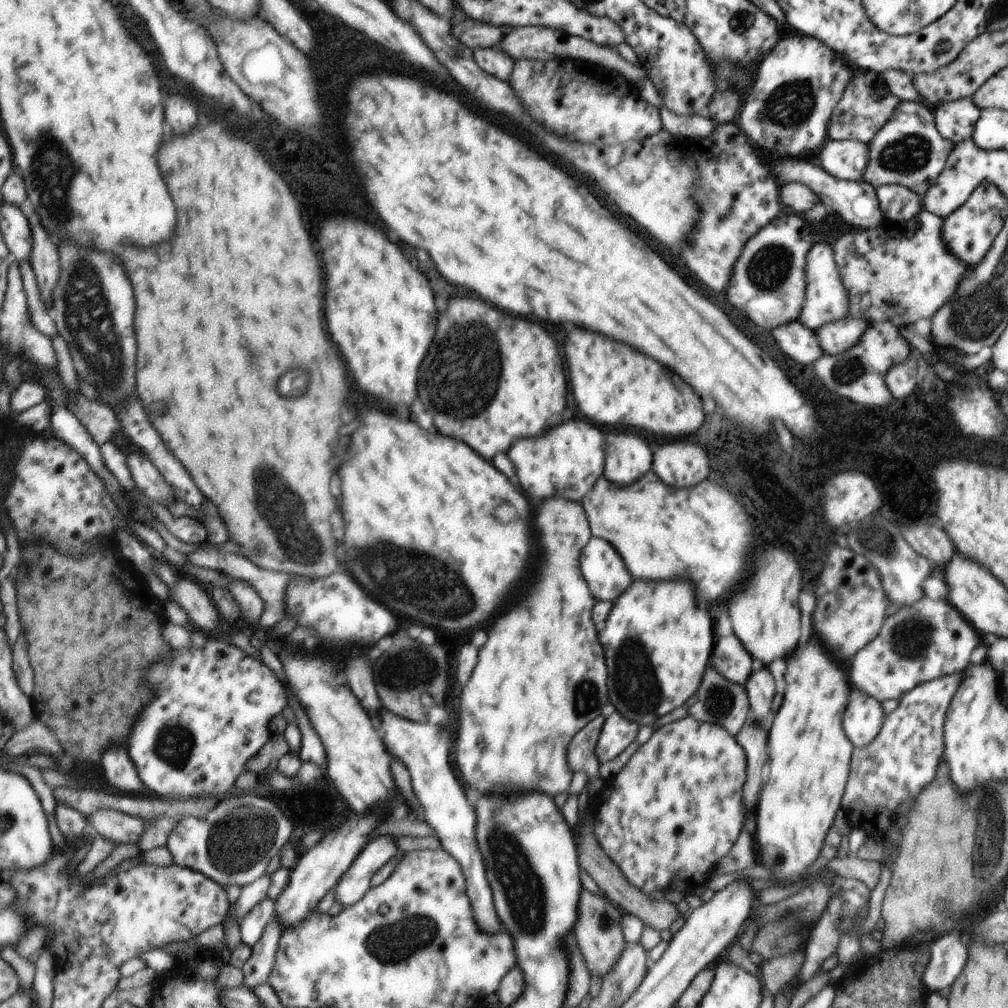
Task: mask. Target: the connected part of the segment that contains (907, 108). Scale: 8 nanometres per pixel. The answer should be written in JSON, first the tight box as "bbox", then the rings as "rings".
{"bbox":[862,100,954,196],"rings":[[[903,100],[898,107],[891,112],[890,120],[877,132],[869,145],[869,163],[863,172],[862,180],[871,184],[873,188],[885,185],[901,185],[915,192],[917,196],[925,195],[935,180],[939,172],[943,171],[947,156],[950,156],[951,148],[954,144],[945,140],[934,123],[933,111],[925,104],[917,101]]]}

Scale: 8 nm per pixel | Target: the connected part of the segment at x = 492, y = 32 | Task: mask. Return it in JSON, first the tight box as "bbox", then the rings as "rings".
{"bbox":[451,19,506,50],"rings":[[[471,19],[457,22],[451,26],[453,38],[463,42],[469,50],[495,46],[503,38],[505,31],[506,29],[503,27],[499,28],[499,26],[491,26],[491,24]]]}

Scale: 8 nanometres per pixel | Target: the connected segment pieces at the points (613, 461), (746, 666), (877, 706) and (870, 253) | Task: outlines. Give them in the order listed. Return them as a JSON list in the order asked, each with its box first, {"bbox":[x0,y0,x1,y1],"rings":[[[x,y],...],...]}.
[{"bbox":[607,432,652,488],"rings":[[[607,432],[607,476],[613,486],[623,488],[652,470],[647,442],[631,432]]]},{"bbox":[711,633,752,685],"rings":[[[731,633],[731,636],[723,636],[715,643],[715,652],[711,660],[712,669],[717,671],[723,678],[733,682],[733,684],[742,685],[751,674],[752,656],[741,646],[739,638]]]},{"bbox":[843,692,885,748],"rings":[[[851,692],[851,704],[847,704],[847,716],[843,716],[843,728],[847,728],[847,736],[855,740],[857,748],[873,742],[883,724],[885,713],[881,704],[861,692]]]},{"bbox":[835,206,967,326],"rings":[[[923,206],[919,216],[907,222],[889,222],[889,240],[887,240],[887,258],[885,258],[885,228],[877,226],[871,232],[869,230],[853,230],[849,234],[843,234],[839,238],[839,244],[835,242],[835,264],[839,264],[839,272],[843,276],[843,284],[847,284],[847,292],[851,292],[851,316],[853,318],[865,318],[865,320],[899,320],[903,326],[911,324],[917,318],[931,318],[941,304],[945,304],[953,292],[957,290],[957,284],[961,276],[967,272],[967,264],[957,260],[953,254],[947,252],[945,244],[941,242],[942,217],[935,213],[927,212]]]}]

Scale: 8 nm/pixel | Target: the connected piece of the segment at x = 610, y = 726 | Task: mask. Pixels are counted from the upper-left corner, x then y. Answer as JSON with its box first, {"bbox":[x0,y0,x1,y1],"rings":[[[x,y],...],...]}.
{"bbox":[594,710,638,764],"rings":[[[615,710],[604,718],[594,746],[594,753],[599,764],[609,762],[623,752],[635,740],[638,728],[635,721],[623,718]]]}

